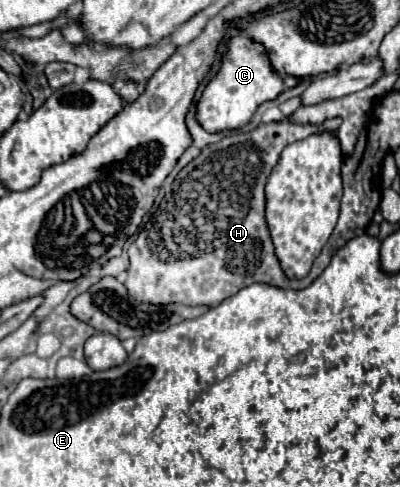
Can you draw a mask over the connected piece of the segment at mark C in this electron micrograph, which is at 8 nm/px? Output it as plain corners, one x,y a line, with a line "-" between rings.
233,36
217,76
205,86
203,96
197,102
197,120
207,132
243,128
263,102
275,100
283,90
283,80
273,70
265,48
249,36

